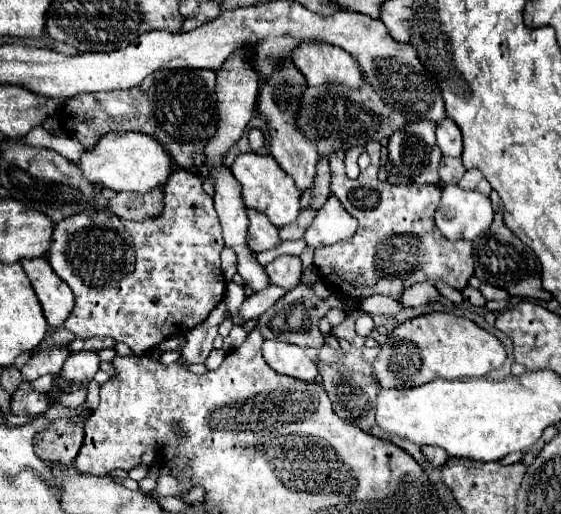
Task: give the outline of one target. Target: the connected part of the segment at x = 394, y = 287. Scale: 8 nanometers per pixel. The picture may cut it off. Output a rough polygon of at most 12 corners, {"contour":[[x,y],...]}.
{"contour":[[328,155],[354,237],[314,251],[332,291],[398,299],[418,281],[464,289],[470,241],[434,225],[438,185],[358,179]]}

